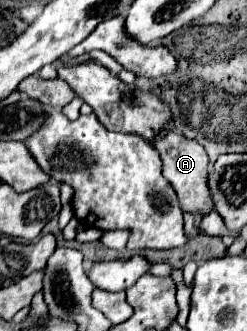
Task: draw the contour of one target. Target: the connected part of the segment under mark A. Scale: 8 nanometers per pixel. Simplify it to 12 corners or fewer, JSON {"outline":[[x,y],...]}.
{"outline":[[170,130],[154,148],[184,212],[214,210],[204,148]]}

